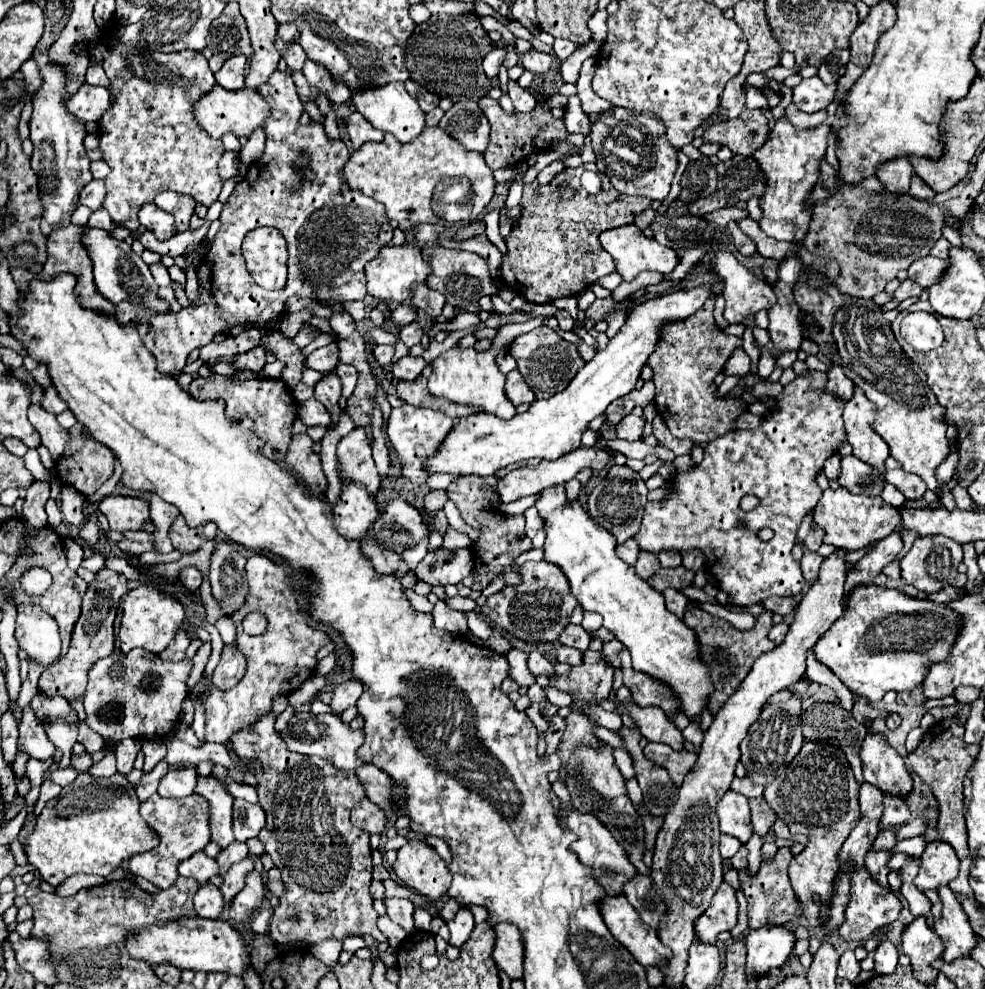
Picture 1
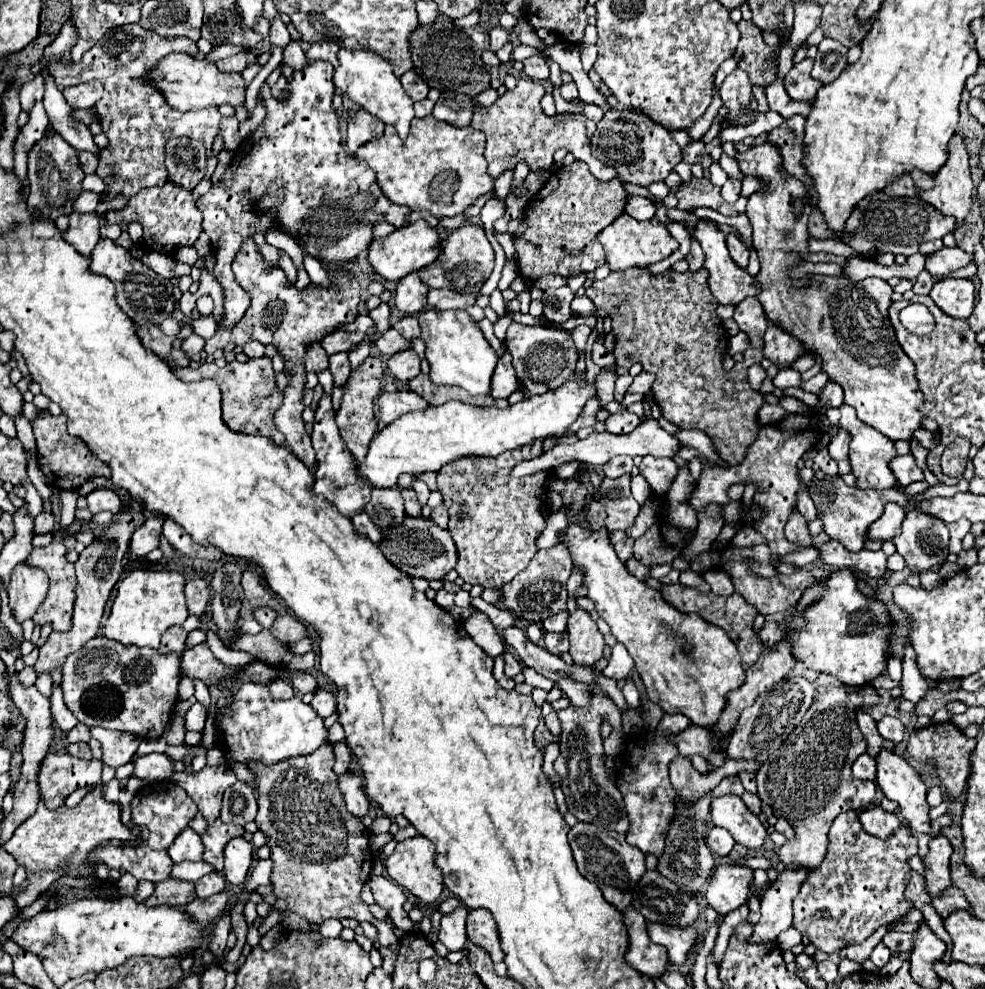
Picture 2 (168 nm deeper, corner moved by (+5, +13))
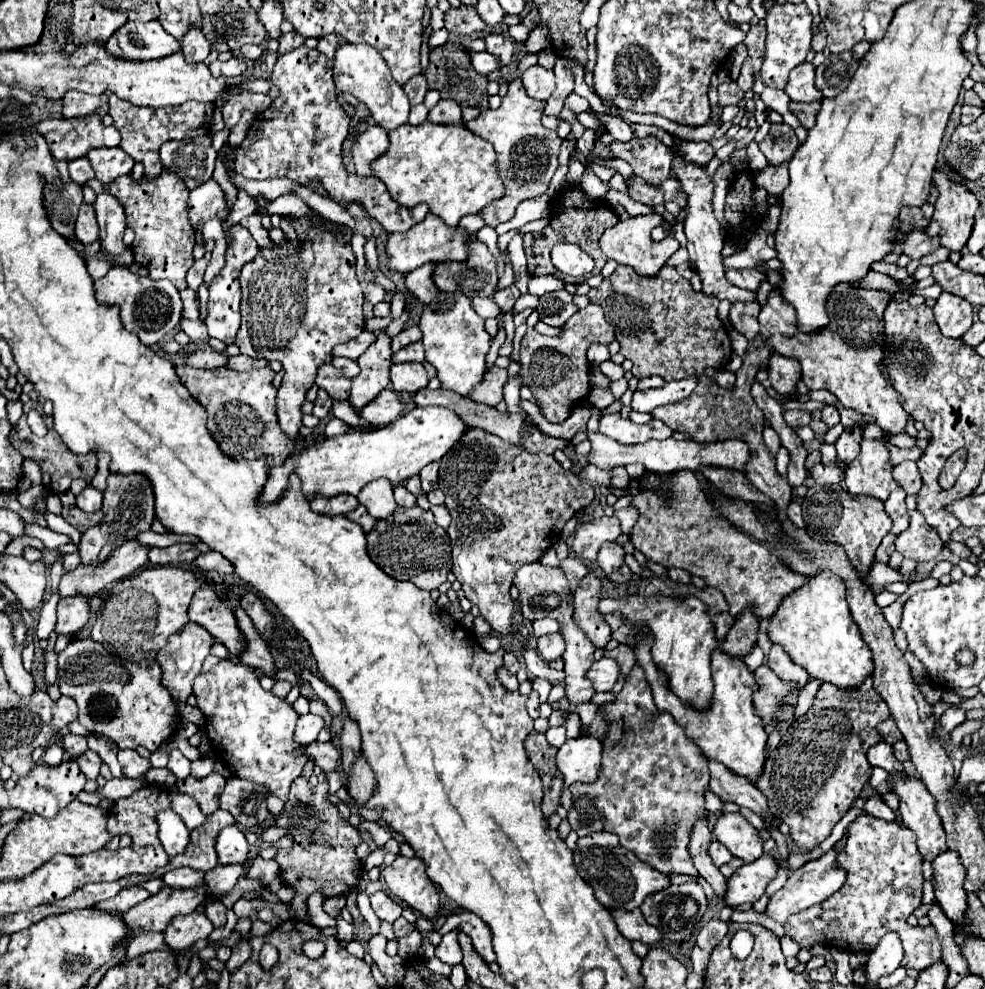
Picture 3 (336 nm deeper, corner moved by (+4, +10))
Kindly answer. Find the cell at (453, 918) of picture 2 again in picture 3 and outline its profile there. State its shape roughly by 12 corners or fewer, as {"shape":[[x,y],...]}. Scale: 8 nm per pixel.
{"shape":[[456,932],[444,934],[436,946],[440,962],[456,966],[462,962]]}

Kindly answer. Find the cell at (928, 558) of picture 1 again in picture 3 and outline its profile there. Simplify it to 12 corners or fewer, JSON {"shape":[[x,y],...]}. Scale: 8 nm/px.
{"shape":[[912,510],[908,530],[898,534],[896,550],[926,562],[944,542]]}

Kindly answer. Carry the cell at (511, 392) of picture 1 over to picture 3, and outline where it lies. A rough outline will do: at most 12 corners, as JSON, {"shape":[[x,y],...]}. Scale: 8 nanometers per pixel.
{"shape":[[494,366],[472,388],[468,398],[496,406],[504,400],[508,380],[504,368]]}

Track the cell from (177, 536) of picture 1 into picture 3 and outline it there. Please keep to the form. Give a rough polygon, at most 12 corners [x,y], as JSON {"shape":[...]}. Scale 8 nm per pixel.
{"shape":[[218,552],[196,558],[198,568],[232,574],[234,566]]}

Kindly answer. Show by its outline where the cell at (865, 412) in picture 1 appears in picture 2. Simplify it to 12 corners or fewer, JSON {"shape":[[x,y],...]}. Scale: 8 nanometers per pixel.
{"shape":[[841,405],[861,489],[893,487],[893,441]]}

